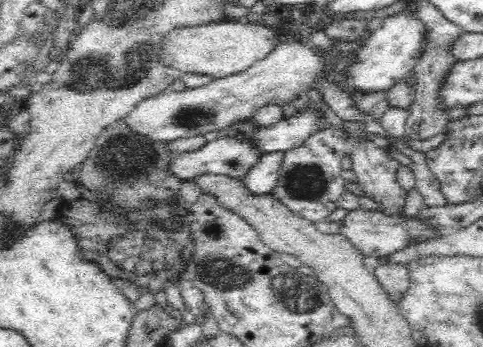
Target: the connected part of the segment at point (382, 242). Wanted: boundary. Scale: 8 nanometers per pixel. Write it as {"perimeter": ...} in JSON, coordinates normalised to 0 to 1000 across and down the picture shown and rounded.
{"perimeter":[[[747,597],[727,605],[710,634],[706,634],[704,671],[727,700],[747,732],[758,738],[801,738],[814,732],[830,715],[843,709],[847,686],[867,686],[872,695],[882,695],[899,683],[909,683],[909,669],[899,669],[896,660],[884,660],[863,628],[830,631],[830,625],[807,625],[789,614],[785,602],[756,605]]]}

